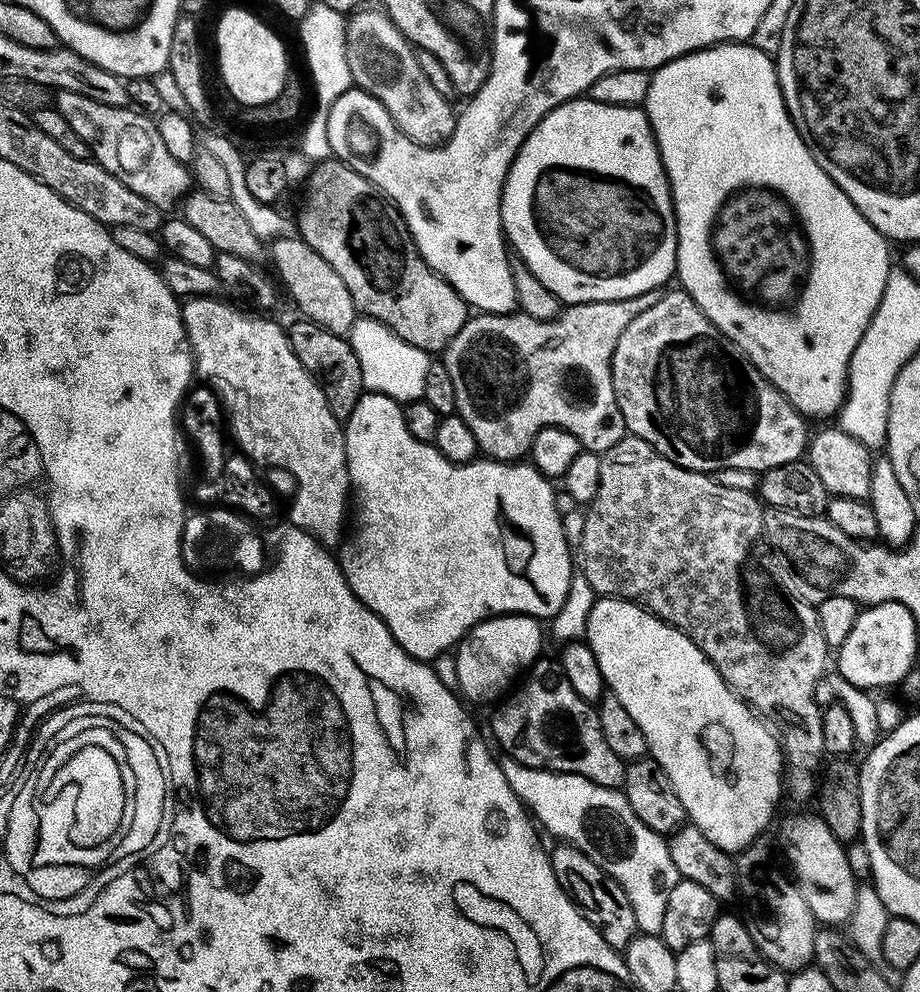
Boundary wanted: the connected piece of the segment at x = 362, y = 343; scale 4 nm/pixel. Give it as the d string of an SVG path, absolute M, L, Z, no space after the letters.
M360 316L350 333L352 349L358 354L358 366L362 366L362 378L367 391L381 392L397 402L421 399L426 386L426 370L430 363L429 353L410 346L398 334L394 334L382 322Z

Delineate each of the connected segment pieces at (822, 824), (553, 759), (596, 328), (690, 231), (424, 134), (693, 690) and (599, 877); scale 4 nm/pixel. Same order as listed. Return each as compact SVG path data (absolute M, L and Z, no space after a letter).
M815 811L805 816L788 816L780 824L780 844L784 847L784 856L792 863L796 871L794 883L800 889L802 898L806 898L806 906L810 906L810 914L820 926L844 926L851 921L852 911L856 905L858 882L850 870L850 862L846 862L847 847L834 834L830 834L830 826Z
M555 659L537 660L523 683L500 706L501 708L492 716L492 736L500 743L500 748L504 751L503 755L507 759L517 760L527 768L544 768L548 772L569 772L586 778L598 786L619 789L623 785L626 761L618 758L614 750L610 750L606 738L602 738L602 722L598 722L595 707L578 698L574 686L570 686L570 681L566 679L566 674Z
M655 288L646 294L638 294L634 298L603 300L602 302L590 302L589 304L573 304L565 307L560 315L555 316L553 320L532 318L519 310L513 310L501 316L476 314L468 319L462 326L462 330L458 330L458 334L454 334L454 338L444 349L442 359L446 370L450 370L450 378L454 381L456 412L464 419L466 426L470 426L470 430L476 439L477 449L485 457L516 462L531 453L532 443L538 434L538 430L543 428L561 428L562 430L570 430L570 434L574 434L574 438L578 438L581 445L589 452L603 454L606 450L610 450L610 446L614 446L626 434L622 410L618 410L618 402L614 398L614 382L612 381L614 346L618 346L618 338L622 338L626 326L630 326L630 322L634 322L634 318L638 318L638 314L644 313L645 310L650 310L650 306L654 306L654 302L658 302L661 294L661 289Z
M750 42L717 44L701 48L699 52L690 52L687 56L679 56L655 69L651 77L650 90L643 107L647 111L648 121L652 123L664 173L668 175L668 185L672 188L672 205L676 211L676 276L680 280L679 287L688 292L690 298L694 298L702 314L706 314L717 330L748 357L748 361L798 409L801 416L813 416L816 420L835 417L844 403L850 358L866 326L872 321L872 315L876 313L882 290L886 290L886 278L890 271L889 241L857 210L848 195L828 177L826 170L818 166L814 154L810 154L786 110L784 95L776 77L776 65L769 53L758 50Z
M365 6L353 11L344 25L344 45L353 85L378 98L406 138L423 148L448 143L456 128L457 113L448 105L449 97L430 86L426 74L422 74L422 66L418 66L416 48L383 10Z
M612 596L597 598L590 610L590 618L586 622L586 643L594 658L598 658L598 670L602 670L607 691L613 692L618 702L622 702L622 706L626 706L627 712L633 716L634 722L638 722L638 730L642 730L642 734L646 737L648 755L658 762L658 766L662 766L662 770L666 770L666 774L670 774L674 794L682 798L685 817L694 826L698 826L698 830L702 830L702 834L706 834L706 838L710 838L710 842L714 842L714 846L721 848L723 852L729 854L743 852L759 837L756 835L771 822L772 811L780 800L780 792L782 796L782 777L786 772L786 761L783 752L780 751L780 741L774 735L773 729L728 687L728 683L721 678L718 670L714 670L711 662L702 654L702 650L698 650L698 646L694 646L694 642L690 642L686 634L682 634L674 626L658 619L652 612L638 607L637 604L632 604L628 600L616 600Z
M560 842L555 846L557 848L553 847L550 852L554 878L558 878L562 890L575 902L582 918L602 934L604 941L612 948L624 950L638 935L634 906L630 906L630 898L626 898L626 890L574 845Z

